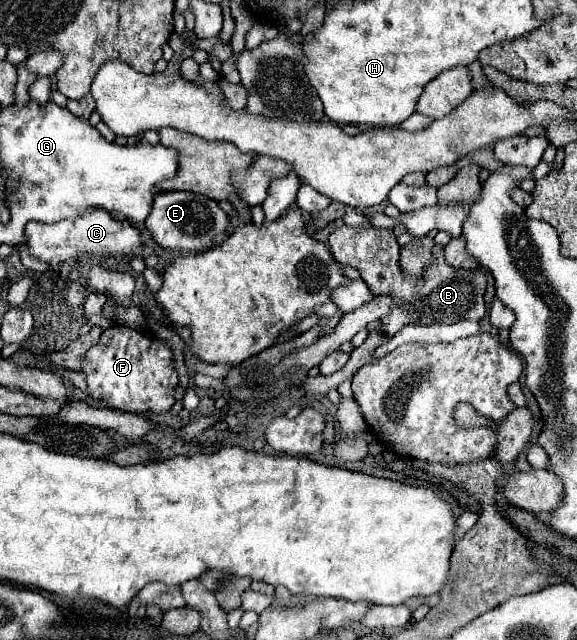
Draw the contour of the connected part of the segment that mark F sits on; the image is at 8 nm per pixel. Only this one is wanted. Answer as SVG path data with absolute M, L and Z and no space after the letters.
M111 325L101 333L97 345L93 345L81 365L89 395L105 407L131 411L131 413L165 413L175 403L175 387L179 375L173 365L171 347L145 331L129 329L125 325Z

